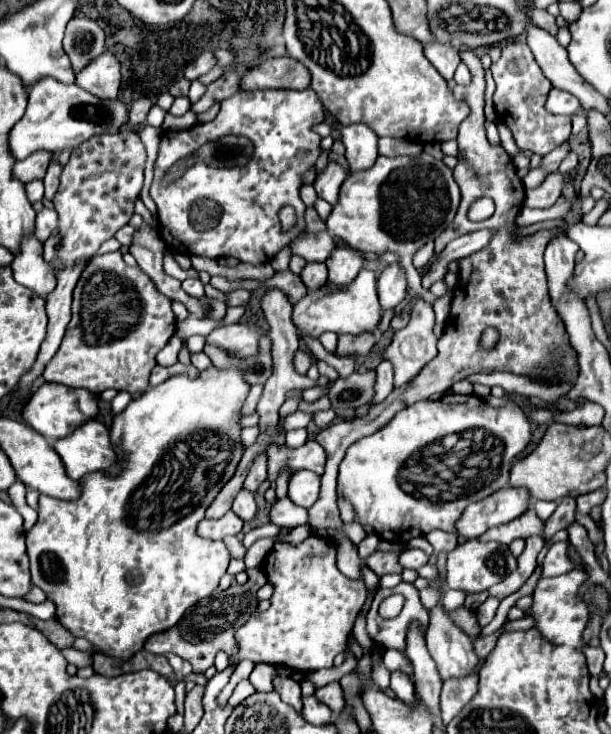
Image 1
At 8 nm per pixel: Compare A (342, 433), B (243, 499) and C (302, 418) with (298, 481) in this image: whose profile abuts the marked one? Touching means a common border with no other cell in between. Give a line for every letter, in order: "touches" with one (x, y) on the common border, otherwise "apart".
A: touches (319, 492)
B: apart
C: apart

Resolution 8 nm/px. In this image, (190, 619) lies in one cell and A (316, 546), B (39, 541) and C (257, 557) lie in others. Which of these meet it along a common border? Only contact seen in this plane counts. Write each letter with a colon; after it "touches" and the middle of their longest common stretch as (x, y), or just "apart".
A: touches (236, 633)
B: touches (180, 619)
C: touches (253, 567)

